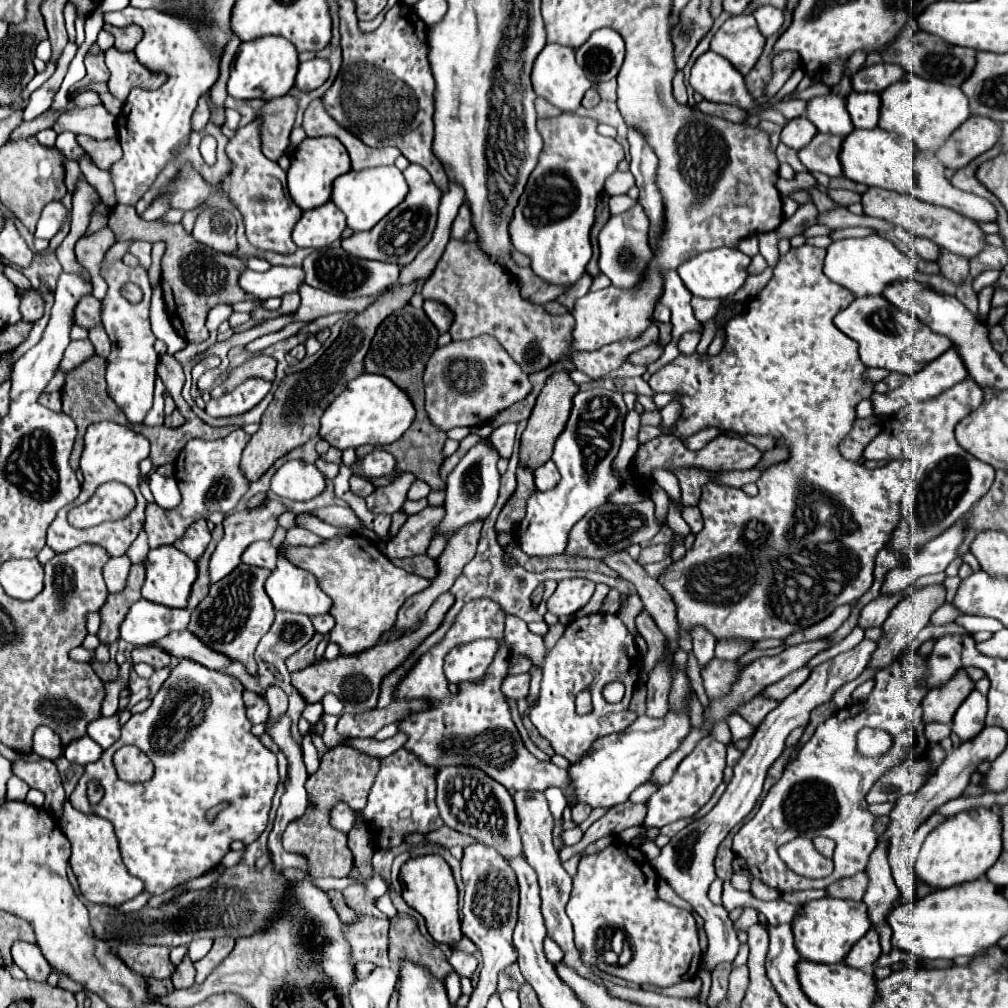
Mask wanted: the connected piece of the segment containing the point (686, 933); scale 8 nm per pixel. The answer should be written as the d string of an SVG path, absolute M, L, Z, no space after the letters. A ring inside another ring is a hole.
M611 844L597 854L581 856L567 916L573 918L575 946L587 966L595 966L627 982L653 984L659 988L697 976L701 950L695 920L687 910L675 908L657 896L657 872L647 856L631 844ZM615 930L623 932L623 944L631 950L627 964L607 964L601 956L601 934L607 932L611 940Z

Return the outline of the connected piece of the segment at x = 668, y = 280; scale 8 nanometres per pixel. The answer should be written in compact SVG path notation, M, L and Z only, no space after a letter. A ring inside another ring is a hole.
M663 270L663 294L661 294L661 304L665 304L671 310L671 322L673 322L673 332L671 332L671 342L665 346L665 354L661 356L659 362L647 366L647 372L654 374L671 362L675 356L679 356L679 340L685 332L691 330L703 330L703 326L695 320L693 310L691 310L691 294L687 292L687 286L679 278L677 270Z

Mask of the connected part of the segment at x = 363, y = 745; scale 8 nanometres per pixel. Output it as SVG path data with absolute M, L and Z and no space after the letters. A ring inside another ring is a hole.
M395 734L393 738L385 740L385 742L377 742L375 738L365 738L365 740L359 740L359 738L345 738L343 744L371 756L371 758L383 758L387 754L393 754L397 752L403 744L405 744L405 734Z

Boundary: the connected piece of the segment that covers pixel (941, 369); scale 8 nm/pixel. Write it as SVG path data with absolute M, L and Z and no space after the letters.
M951 348L933 362L929 362L913 378L907 378L901 388L887 394L871 396L875 414L895 414L899 412L899 408L915 400L931 400L943 394L945 390L953 388L957 380L965 380L965 376L965 364L957 358L955 350Z

